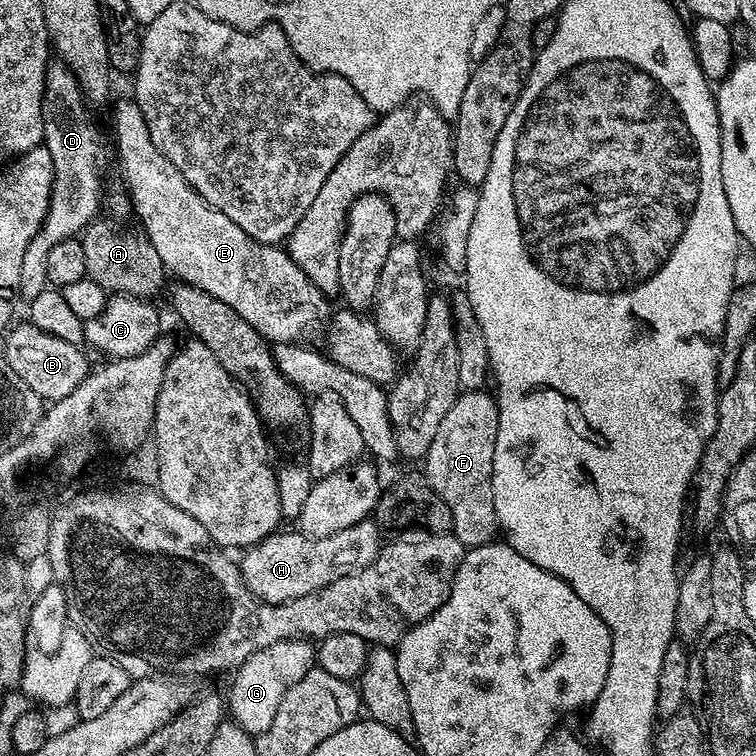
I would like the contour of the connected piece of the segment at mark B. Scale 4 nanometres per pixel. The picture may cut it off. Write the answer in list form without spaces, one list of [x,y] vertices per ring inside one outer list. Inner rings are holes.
[[[29,322],[15,325],[9,334],[2,355],[8,364],[46,402],[55,402],[72,394],[81,380],[88,376],[90,365],[81,347],[61,340]]]

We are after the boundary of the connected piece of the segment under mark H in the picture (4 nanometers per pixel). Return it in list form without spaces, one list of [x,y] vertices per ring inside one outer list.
[[[372,518],[354,526],[346,526],[346,530],[338,530],[338,534],[317,540],[299,530],[284,531],[277,530],[252,545],[241,555],[244,557],[239,557],[238,560],[246,586],[268,604],[285,604],[306,594],[320,592],[330,586],[330,582],[346,578],[346,574],[354,574],[370,566],[382,547],[382,529]]]

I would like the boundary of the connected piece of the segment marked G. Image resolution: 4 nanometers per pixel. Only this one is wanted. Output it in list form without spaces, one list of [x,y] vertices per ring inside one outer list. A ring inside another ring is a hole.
[[[304,638],[283,640],[272,648],[258,650],[258,654],[252,654],[235,669],[232,689],[226,695],[226,708],[243,732],[255,738],[270,730],[270,722],[274,722],[274,714],[278,714],[282,698],[286,698],[286,690],[302,682],[302,678],[306,678],[316,664],[316,648],[308,644],[311,643]]]

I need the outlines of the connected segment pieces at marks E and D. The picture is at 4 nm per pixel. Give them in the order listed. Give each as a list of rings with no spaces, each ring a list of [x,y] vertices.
[[[134,102],[120,104],[112,112],[112,132],[116,135],[116,152],[120,155],[120,168],[124,171],[124,184],[134,212],[140,218],[139,227],[148,241],[158,250],[158,258],[162,258],[165,269],[176,275],[177,281],[192,284],[196,288],[206,290],[218,302],[226,302],[230,310],[234,310],[258,334],[273,345],[278,343],[294,344],[303,341],[307,332],[315,328],[323,329],[329,323],[329,297],[324,295],[310,278],[291,260],[283,247],[275,244],[264,244],[254,239],[242,226],[226,218],[220,210],[208,205],[202,194],[196,192],[190,183],[158,146],[154,146],[154,138],[150,138],[150,126],[146,126],[146,118],[142,118],[142,110]]]
[[[61,64],[49,65],[44,83],[42,142],[54,162],[55,178],[43,226],[23,254],[18,293],[23,301],[32,301],[48,286],[47,255],[54,246],[77,237],[99,213],[98,206],[101,207],[104,196],[100,162],[106,158],[106,142],[90,111],[91,107],[72,72]]]

